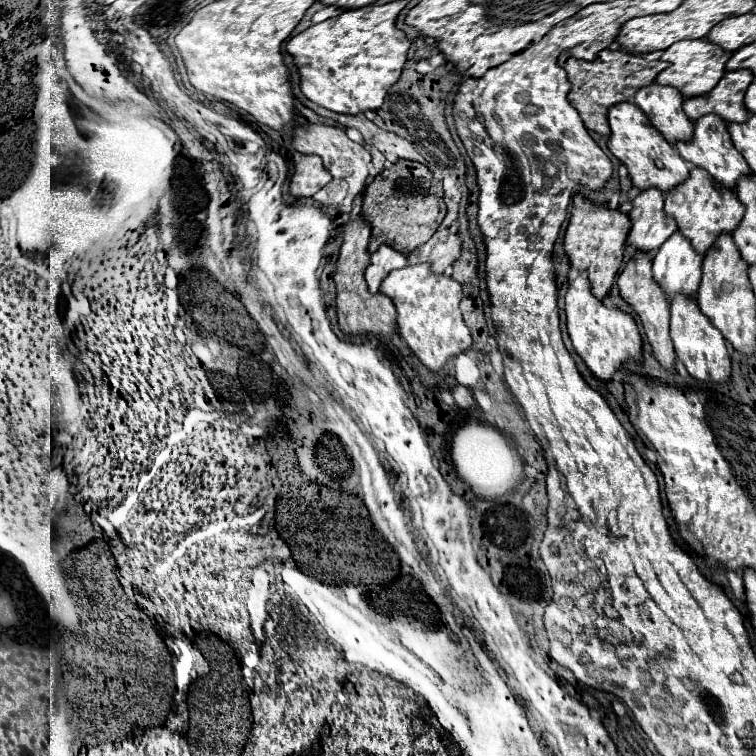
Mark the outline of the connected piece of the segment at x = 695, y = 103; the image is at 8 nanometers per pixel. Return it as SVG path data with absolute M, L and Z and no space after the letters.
M727 71L707 95L685 99L683 111L691 121L699 119L705 113L717 113L725 121L743 123L749 117L747 107L743 107L743 97L751 81L751 71Z

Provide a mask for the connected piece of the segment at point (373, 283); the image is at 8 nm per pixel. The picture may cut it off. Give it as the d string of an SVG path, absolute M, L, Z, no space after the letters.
M381 245L373 255L371 255L371 265L367 267L365 271L365 281L369 285L369 291L371 293L377 293L385 275L395 271L395 269L401 269L407 265L407 257L399 251L395 251L393 247L389 245Z

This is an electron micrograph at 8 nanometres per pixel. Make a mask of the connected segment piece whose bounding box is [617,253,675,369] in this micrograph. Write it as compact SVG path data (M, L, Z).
M635 253L629 259L629 263L625 265L623 273L619 275L617 285L619 285L619 291L621 291L623 299L639 315L657 361L665 369L673 369L673 365L675 365L675 351L673 351L673 343L671 343L671 337L669 337L669 299L667 299L667 295L663 295L659 291L659 285L655 283L655 279L651 275L651 263L653 263L651 255L639 255L639 253Z

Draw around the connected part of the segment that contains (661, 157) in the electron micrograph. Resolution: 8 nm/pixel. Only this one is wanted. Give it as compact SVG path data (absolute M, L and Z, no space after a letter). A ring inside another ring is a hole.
M625 101L613 105L609 109L609 125L611 125L611 137L607 147L621 163L627 165L629 177L635 187L639 189L657 187L661 191L669 191L671 187L687 179L689 167L679 155L679 151L671 143L665 143L663 135L659 135L659 131L651 127L651 121L647 119L647 115L643 115L643 111L639 111L639 107L635 107L635 103Z

